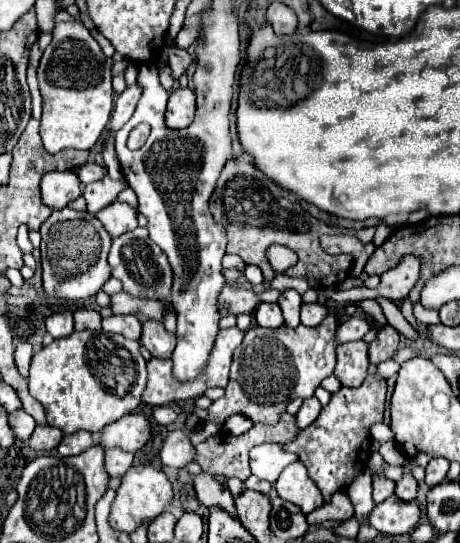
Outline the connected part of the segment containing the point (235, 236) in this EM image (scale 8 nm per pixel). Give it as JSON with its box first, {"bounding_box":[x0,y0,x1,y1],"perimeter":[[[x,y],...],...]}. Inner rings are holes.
{"bounding_box":[212,153,352,287],"perimeter":[[[248,153],[232,157],[226,161],[220,179],[216,183],[216,193],[212,195],[212,213],[218,223],[226,227],[228,233],[228,253],[236,253],[244,263],[258,265],[264,273],[264,279],[270,281],[274,277],[274,269],[266,259],[266,247],[272,243],[280,243],[296,251],[298,263],[284,273],[290,277],[304,277],[312,285],[334,287],[346,281],[352,257],[350,255],[326,255],[320,249],[320,235],[324,233],[346,233],[346,229],[330,227],[320,219],[312,217],[304,211],[298,201],[294,201],[294,193],[282,189],[274,181],[270,181],[256,165]]]}

